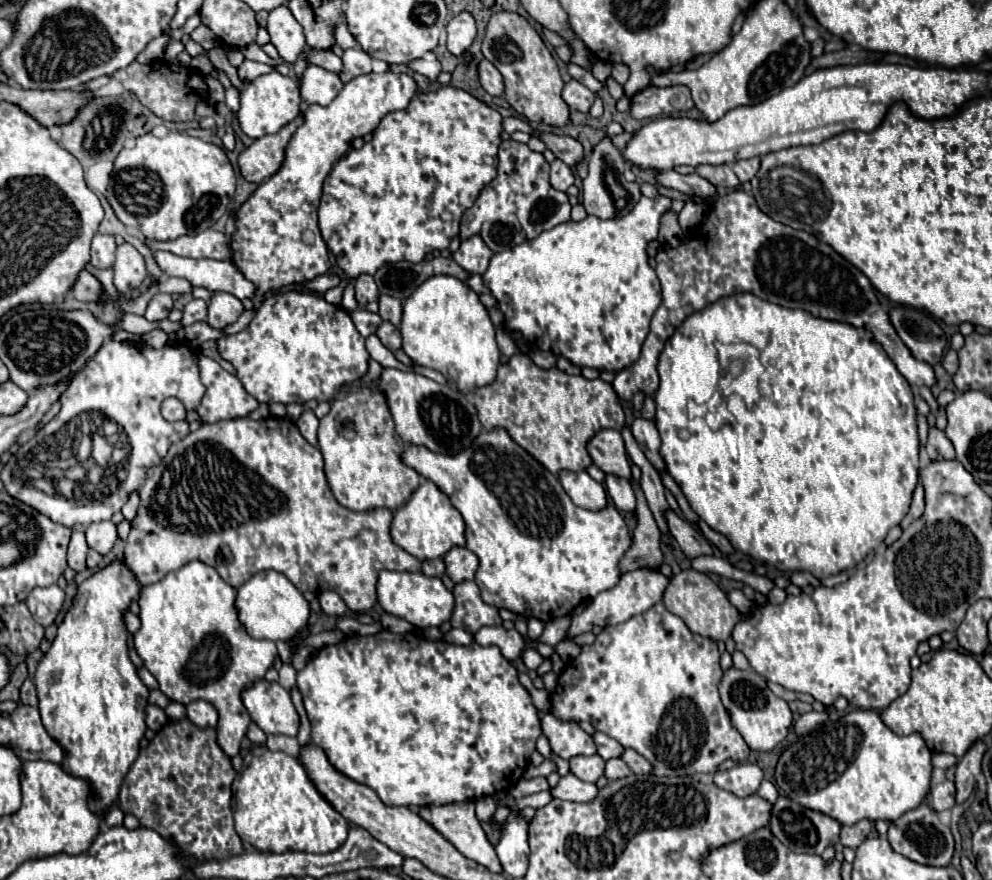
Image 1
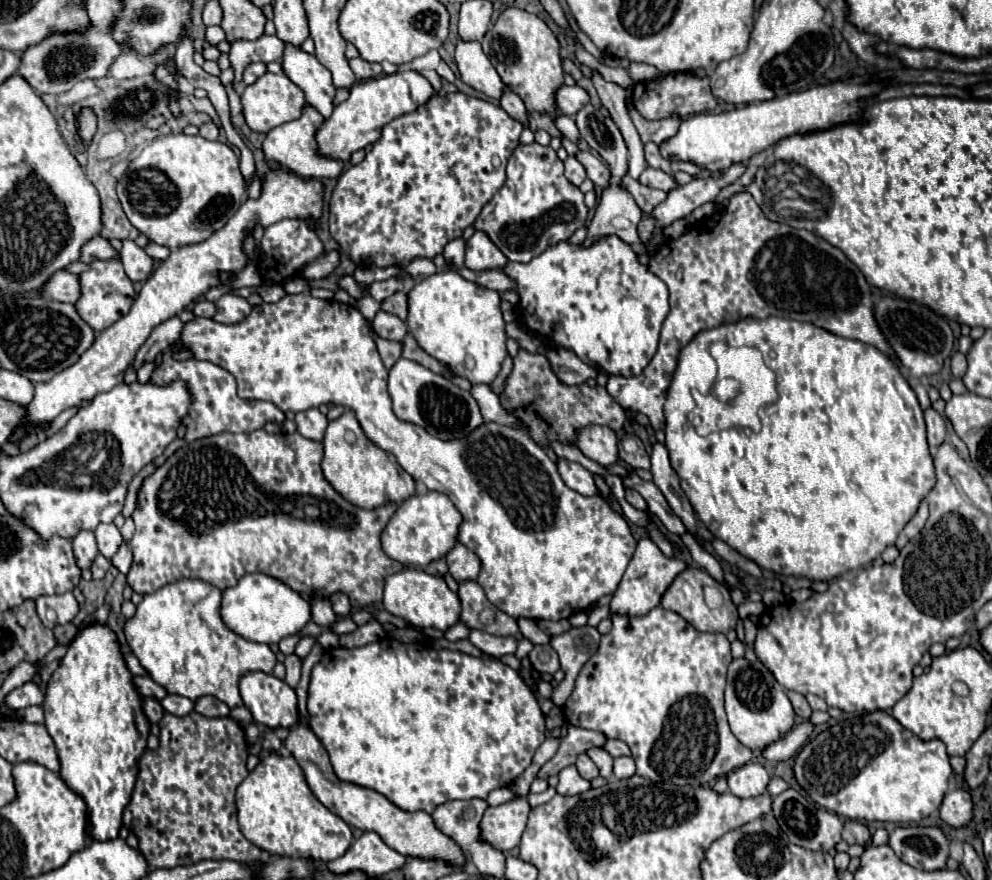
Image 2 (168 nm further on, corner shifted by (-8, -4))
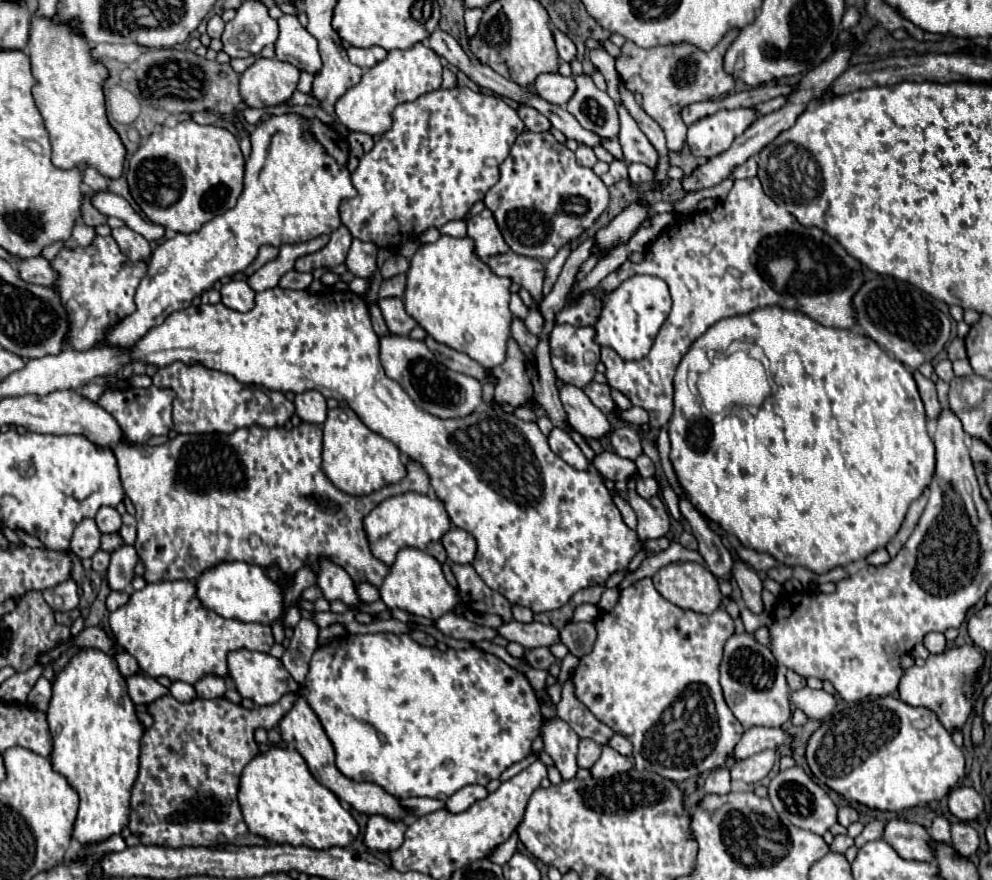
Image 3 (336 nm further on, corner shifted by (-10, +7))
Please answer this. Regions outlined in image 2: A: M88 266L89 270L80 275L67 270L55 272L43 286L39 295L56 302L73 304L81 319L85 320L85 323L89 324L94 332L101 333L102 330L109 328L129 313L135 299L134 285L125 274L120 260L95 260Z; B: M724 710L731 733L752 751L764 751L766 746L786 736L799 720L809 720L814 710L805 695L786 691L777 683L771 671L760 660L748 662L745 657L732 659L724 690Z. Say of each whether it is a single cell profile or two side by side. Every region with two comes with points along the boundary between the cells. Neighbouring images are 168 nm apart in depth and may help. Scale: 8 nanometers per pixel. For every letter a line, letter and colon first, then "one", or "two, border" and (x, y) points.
A: two, border (80, 275), (80, 296), (74, 305)
B: two, border (786, 691), (785, 693), (792, 705), (794, 714), (798, 718)

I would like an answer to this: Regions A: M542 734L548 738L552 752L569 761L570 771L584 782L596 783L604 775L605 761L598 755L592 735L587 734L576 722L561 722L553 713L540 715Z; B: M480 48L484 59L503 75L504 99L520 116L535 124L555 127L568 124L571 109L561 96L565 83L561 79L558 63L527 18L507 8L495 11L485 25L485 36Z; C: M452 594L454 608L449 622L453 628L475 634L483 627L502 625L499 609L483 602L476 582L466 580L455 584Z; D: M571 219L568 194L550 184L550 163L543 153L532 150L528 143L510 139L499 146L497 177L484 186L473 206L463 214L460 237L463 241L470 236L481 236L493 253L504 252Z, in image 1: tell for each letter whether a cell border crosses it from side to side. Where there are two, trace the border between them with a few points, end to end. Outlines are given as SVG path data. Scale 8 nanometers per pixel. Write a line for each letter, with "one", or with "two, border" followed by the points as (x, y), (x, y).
A: two, border (597, 754), (573, 755), (567, 760)
B: one
C: one
D: one

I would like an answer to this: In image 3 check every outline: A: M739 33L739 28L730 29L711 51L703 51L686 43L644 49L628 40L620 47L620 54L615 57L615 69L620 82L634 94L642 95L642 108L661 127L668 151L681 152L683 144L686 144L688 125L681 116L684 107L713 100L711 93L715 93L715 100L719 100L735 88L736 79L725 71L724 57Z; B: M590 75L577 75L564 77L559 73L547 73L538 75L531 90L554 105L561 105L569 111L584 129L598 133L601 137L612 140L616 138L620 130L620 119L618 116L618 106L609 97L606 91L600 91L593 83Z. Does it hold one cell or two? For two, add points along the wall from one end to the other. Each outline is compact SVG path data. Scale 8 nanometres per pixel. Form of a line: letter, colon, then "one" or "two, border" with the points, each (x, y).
A: one
B: two, border (573, 77), (574, 91), (565, 103), (565, 106)

